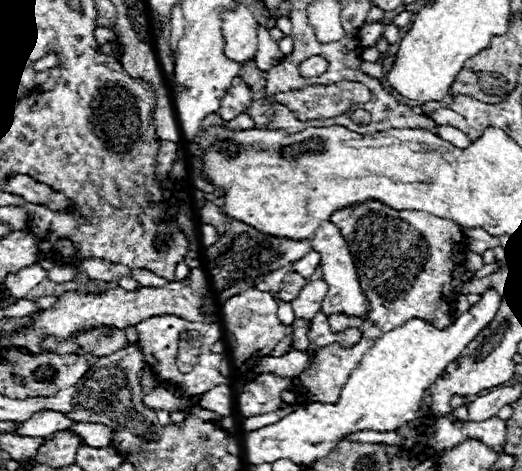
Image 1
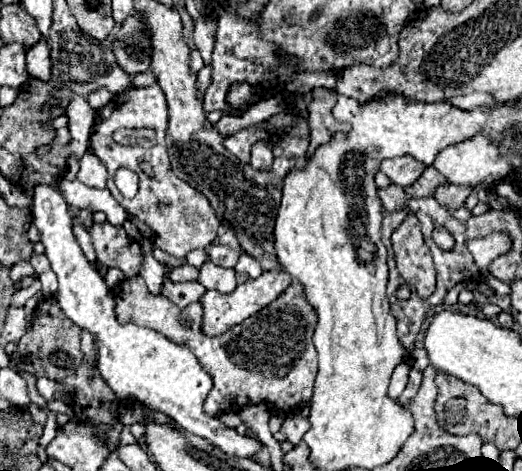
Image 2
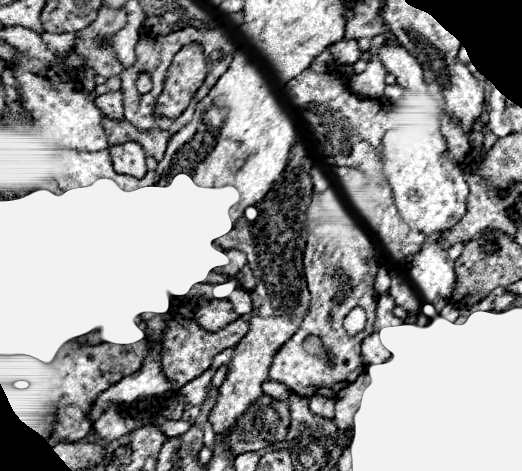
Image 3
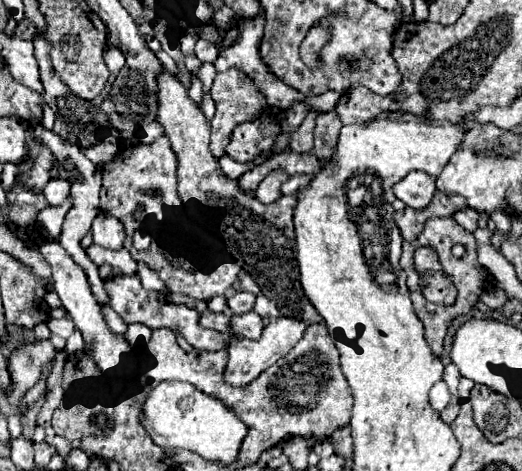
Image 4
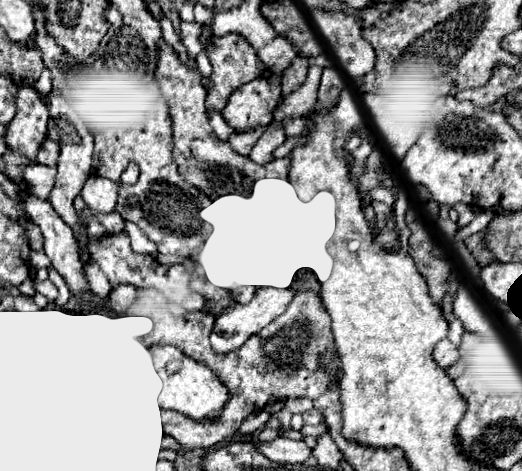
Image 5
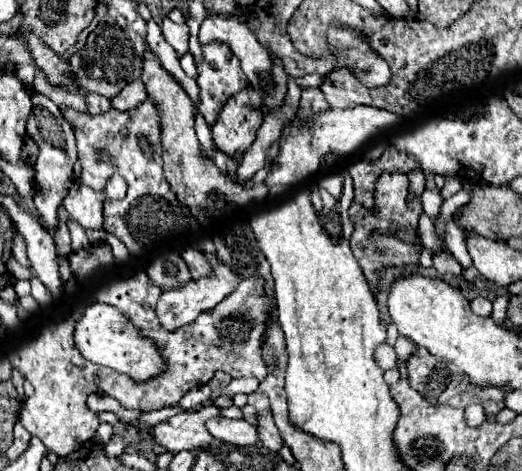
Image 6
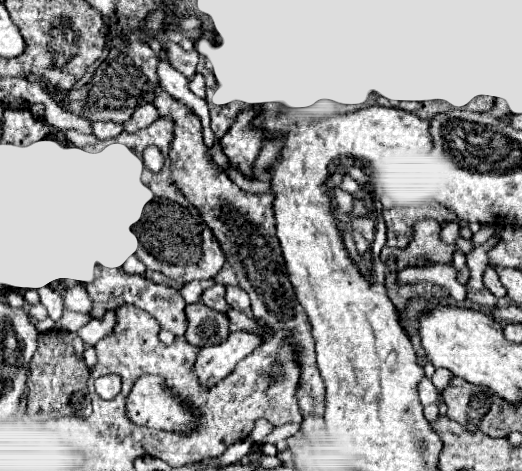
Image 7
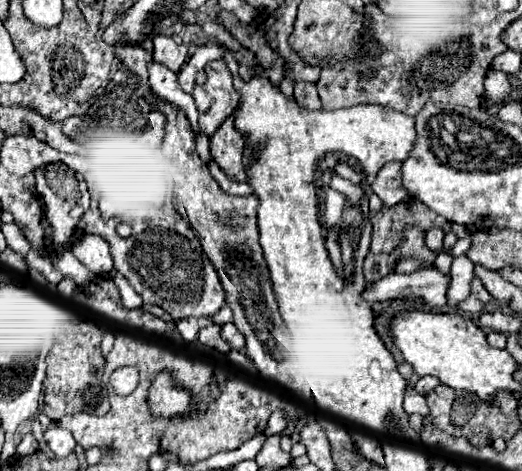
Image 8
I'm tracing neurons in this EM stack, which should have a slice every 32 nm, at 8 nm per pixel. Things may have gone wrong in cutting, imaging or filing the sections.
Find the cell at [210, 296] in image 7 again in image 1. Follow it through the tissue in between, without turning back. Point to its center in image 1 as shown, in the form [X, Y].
[293, 283]

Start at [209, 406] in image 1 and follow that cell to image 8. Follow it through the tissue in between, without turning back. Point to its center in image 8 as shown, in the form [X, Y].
[93, 252]

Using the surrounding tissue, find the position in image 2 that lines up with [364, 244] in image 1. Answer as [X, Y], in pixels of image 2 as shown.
[275, 316]

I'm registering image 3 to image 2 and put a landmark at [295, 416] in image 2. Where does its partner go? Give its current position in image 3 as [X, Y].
[335, 60]

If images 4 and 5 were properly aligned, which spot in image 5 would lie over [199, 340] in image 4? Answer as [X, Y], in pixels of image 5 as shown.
[188, 304]

